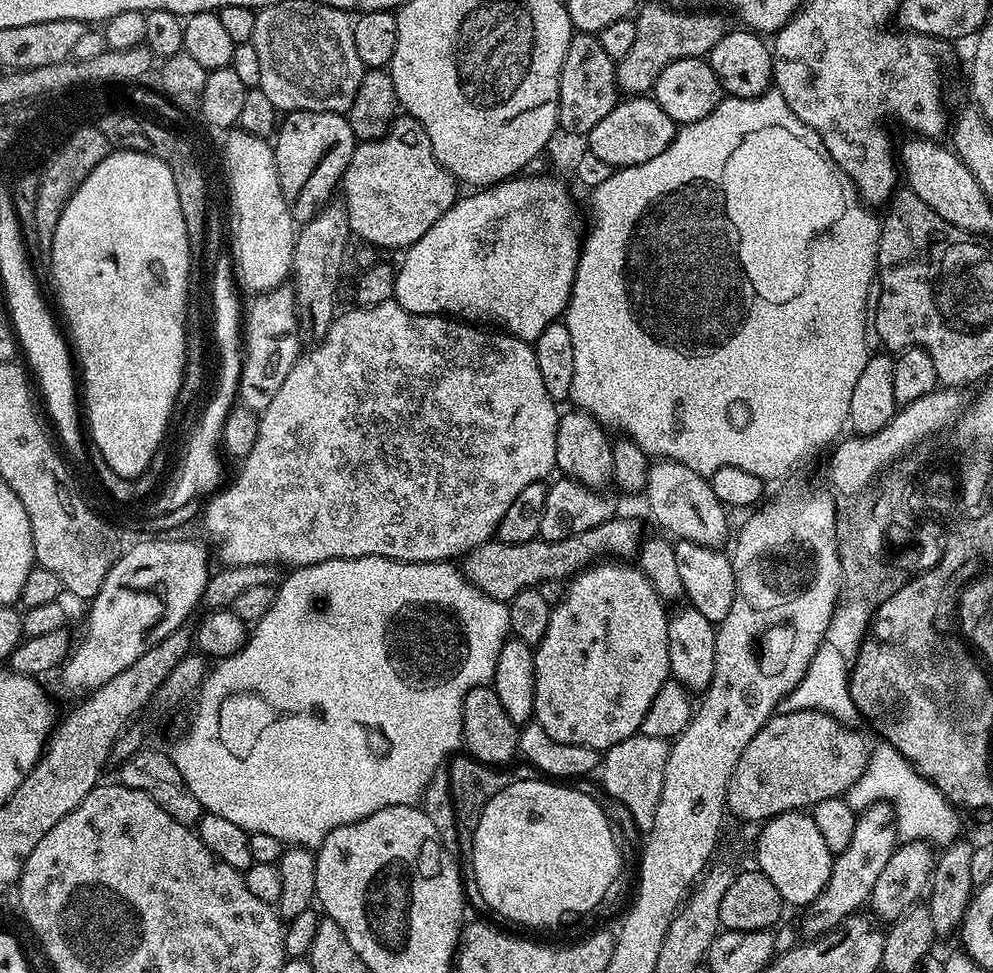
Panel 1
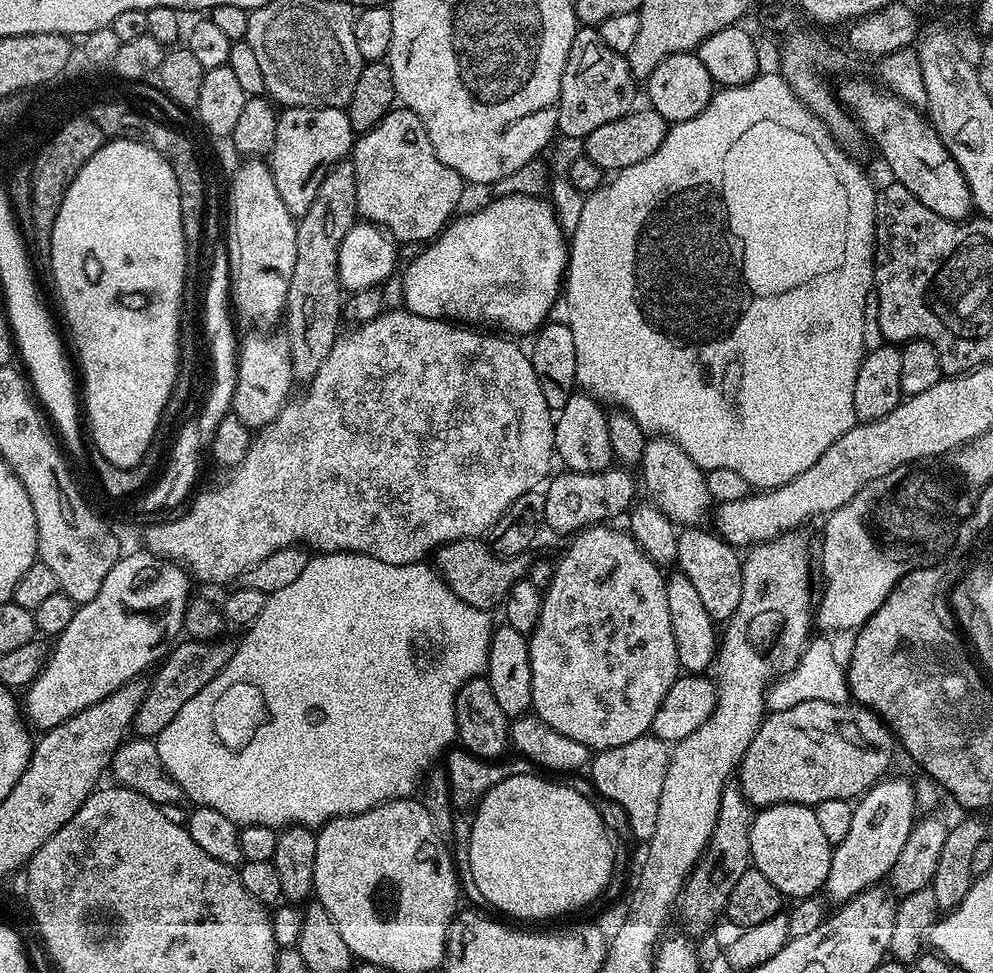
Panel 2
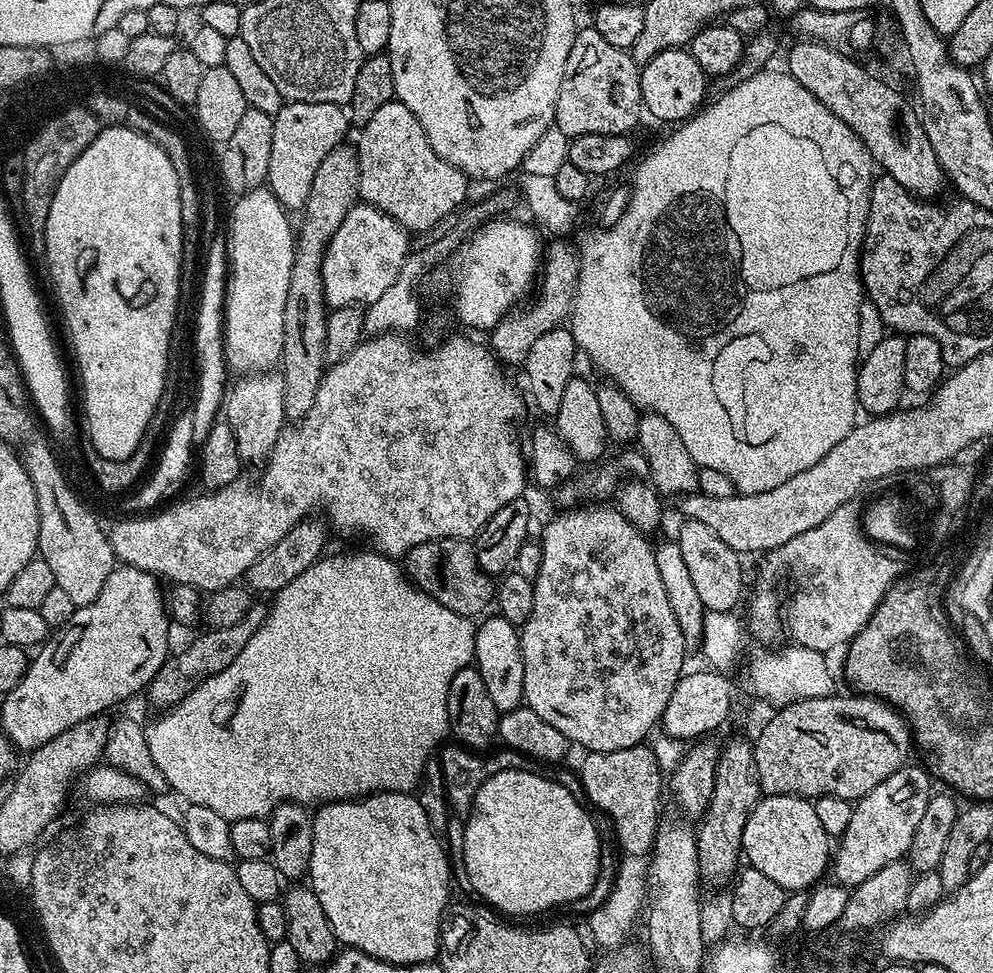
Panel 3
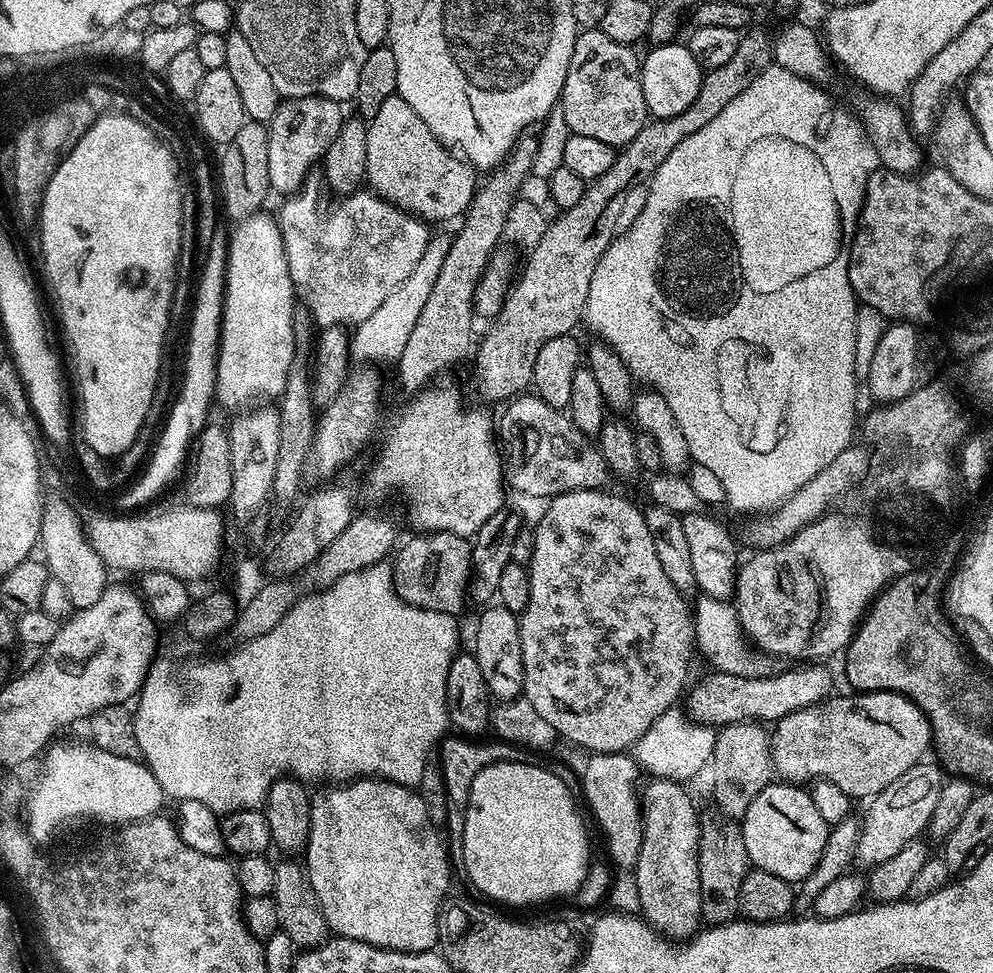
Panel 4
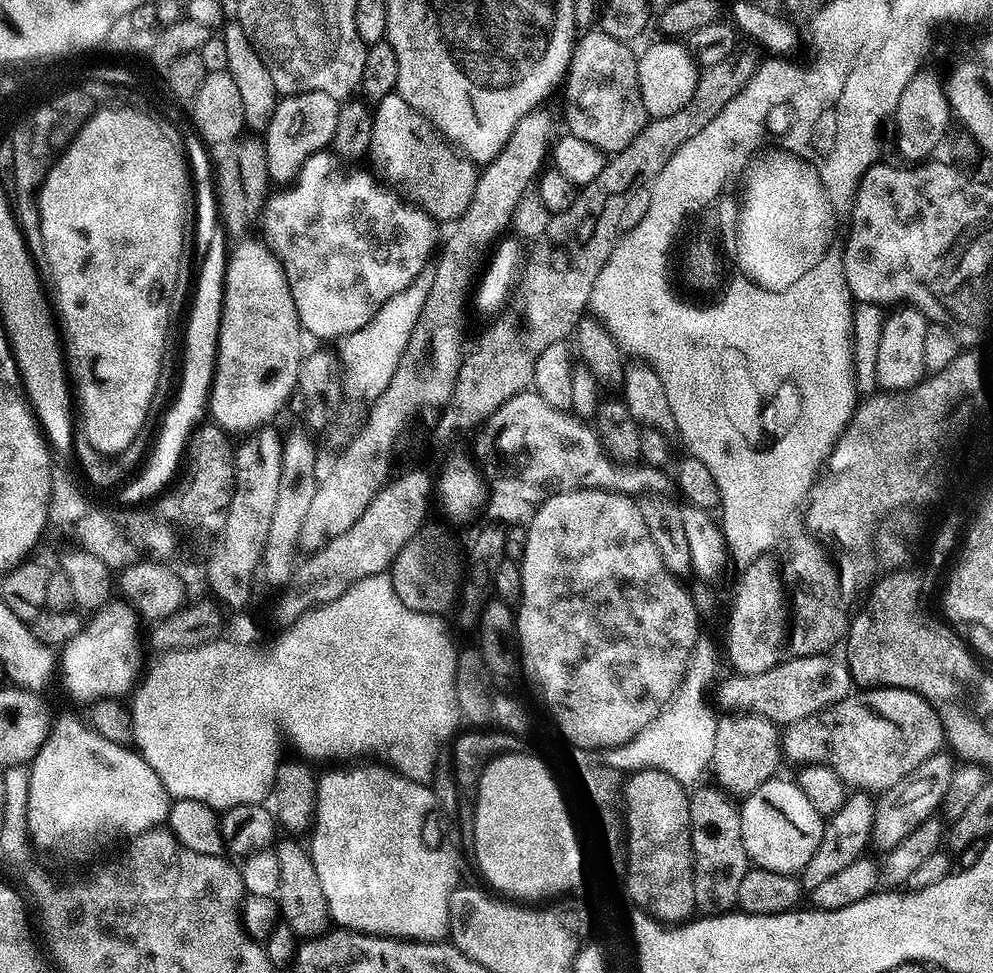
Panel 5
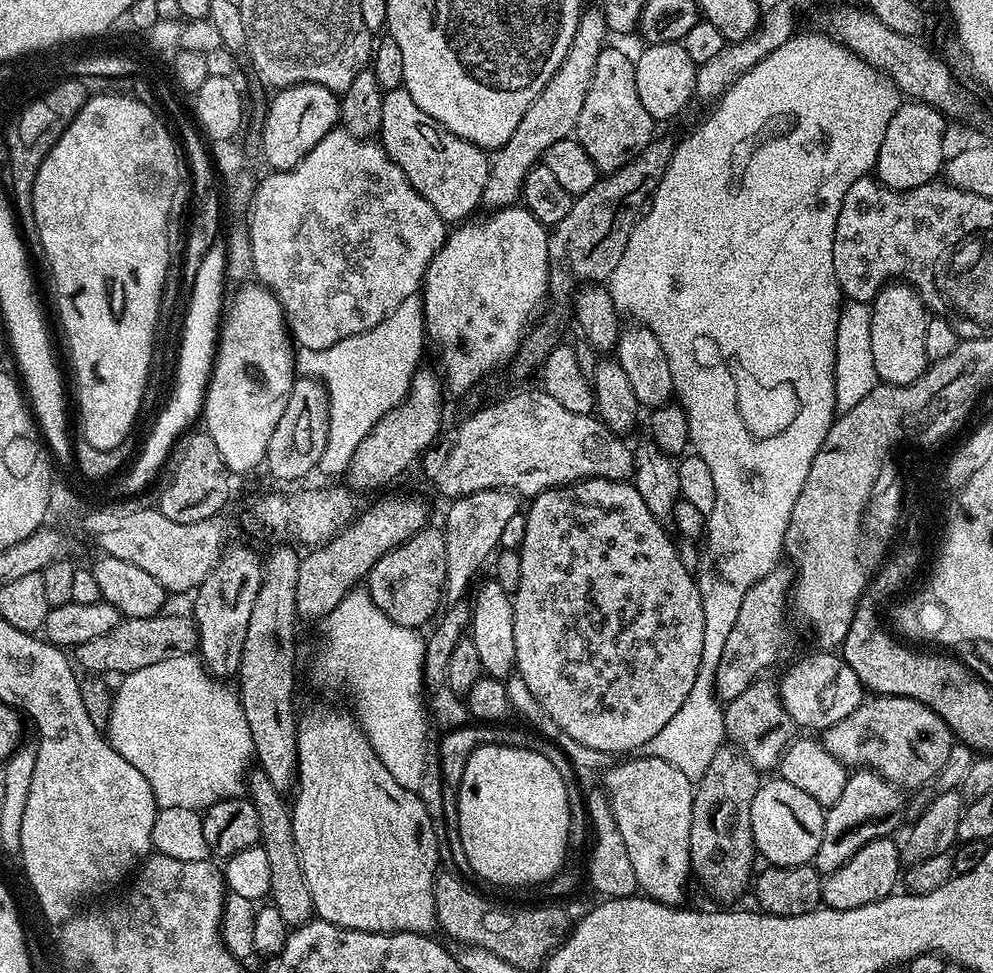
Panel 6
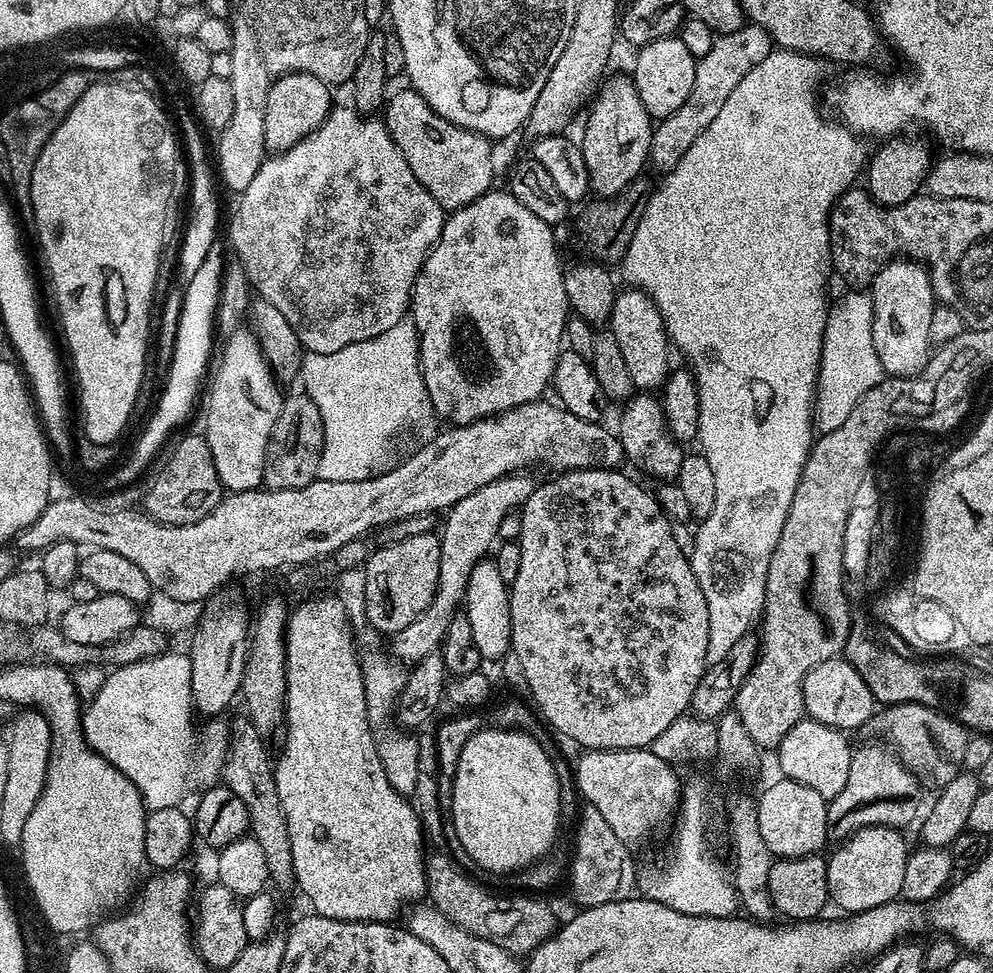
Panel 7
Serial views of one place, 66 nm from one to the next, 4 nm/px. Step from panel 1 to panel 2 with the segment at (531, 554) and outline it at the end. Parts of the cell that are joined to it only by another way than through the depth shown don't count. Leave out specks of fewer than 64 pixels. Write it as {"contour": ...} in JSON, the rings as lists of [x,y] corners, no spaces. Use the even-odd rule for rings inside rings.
{"contour":[[[483,539],[455,540],[443,544],[434,553],[434,567],[444,579],[444,584],[459,600],[475,608],[492,610],[492,607],[503,605],[510,586],[525,579],[530,567],[527,555],[493,556],[491,548]]]}

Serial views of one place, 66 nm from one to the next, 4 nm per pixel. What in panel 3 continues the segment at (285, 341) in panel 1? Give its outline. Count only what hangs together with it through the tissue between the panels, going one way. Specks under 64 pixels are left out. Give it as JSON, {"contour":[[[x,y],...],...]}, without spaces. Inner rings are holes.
{"contour":[[[269,370],[259,374],[244,374],[239,377],[236,385],[227,389],[222,405],[222,419],[234,430],[234,438],[238,442],[238,454],[245,465],[263,465],[268,455],[274,450],[274,446],[280,437],[280,431],[286,427],[284,415],[284,378],[283,375]]]}

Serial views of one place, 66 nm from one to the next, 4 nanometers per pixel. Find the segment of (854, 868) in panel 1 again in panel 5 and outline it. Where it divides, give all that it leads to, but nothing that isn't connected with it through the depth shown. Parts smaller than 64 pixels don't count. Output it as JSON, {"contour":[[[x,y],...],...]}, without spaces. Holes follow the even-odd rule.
{"contour":[[[947,751],[934,753],[922,766],[918,766],[918,770],[912,772],[907,780],[888,789],[879,797],[872,827],[873,845],[877,844],[881,850],[898,846],[898,842],[902,842],[902,838],[906,838],[910,830],[918,830],[918,826],[922,826],[926,818],[937,815],[938,809],[944,803],[946,790],[950,790],[950,778],[954,767],[954,760],[951,759],[953,760],[953,757]]]}

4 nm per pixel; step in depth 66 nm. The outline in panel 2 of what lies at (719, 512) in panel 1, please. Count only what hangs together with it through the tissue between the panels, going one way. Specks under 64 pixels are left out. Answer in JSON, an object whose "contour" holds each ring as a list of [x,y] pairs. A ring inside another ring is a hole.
{"contour":[[[653,435],[644,441],[644,453],[640,459],[639,467],[644,468],[644,482],[642,484],[648,487],[651,503],[662,510],[662,514],[666,514],[671,518],[673,524],[677,526],[700,526],[705,523],[704,515],[709,515],[710,505],[713,503],[710,498],[710,490],[706,490],[706,472],[700,468],[690,458],[690,454],[686,454],[686,450],[682,450],[682,446],[678,446],[674,441],[666,436]]]}

